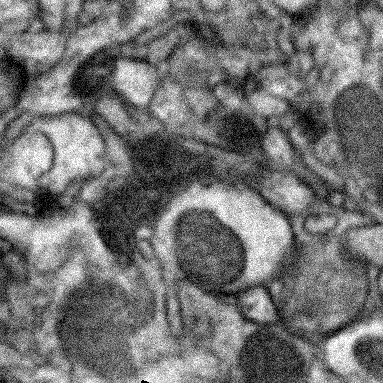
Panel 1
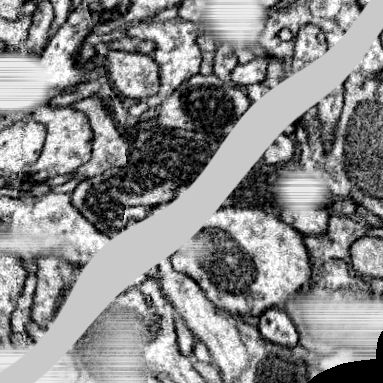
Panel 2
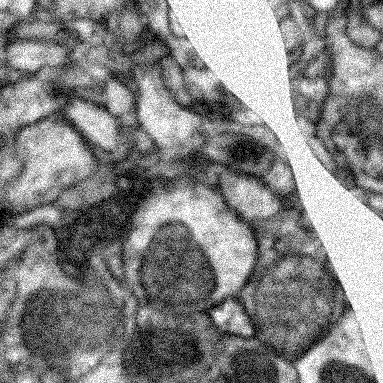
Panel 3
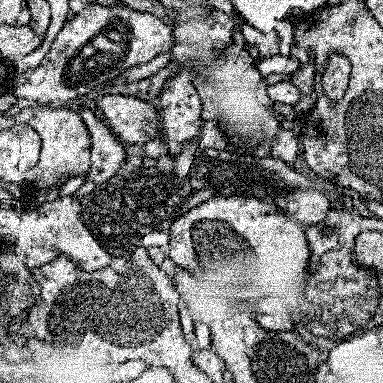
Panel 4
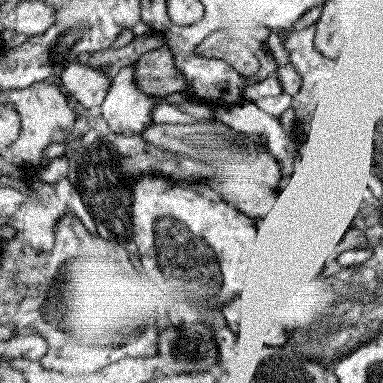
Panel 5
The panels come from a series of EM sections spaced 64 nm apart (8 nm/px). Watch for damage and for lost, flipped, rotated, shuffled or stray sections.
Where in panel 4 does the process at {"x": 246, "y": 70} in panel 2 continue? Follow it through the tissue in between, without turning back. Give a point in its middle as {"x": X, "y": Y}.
{"x": 283, "y": 93}

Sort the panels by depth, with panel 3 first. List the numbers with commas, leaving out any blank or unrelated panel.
3, 5, 1, 4, 2

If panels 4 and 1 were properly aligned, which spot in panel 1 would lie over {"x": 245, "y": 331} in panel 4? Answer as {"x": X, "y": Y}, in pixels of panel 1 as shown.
{"x": 232, "y": 325}

